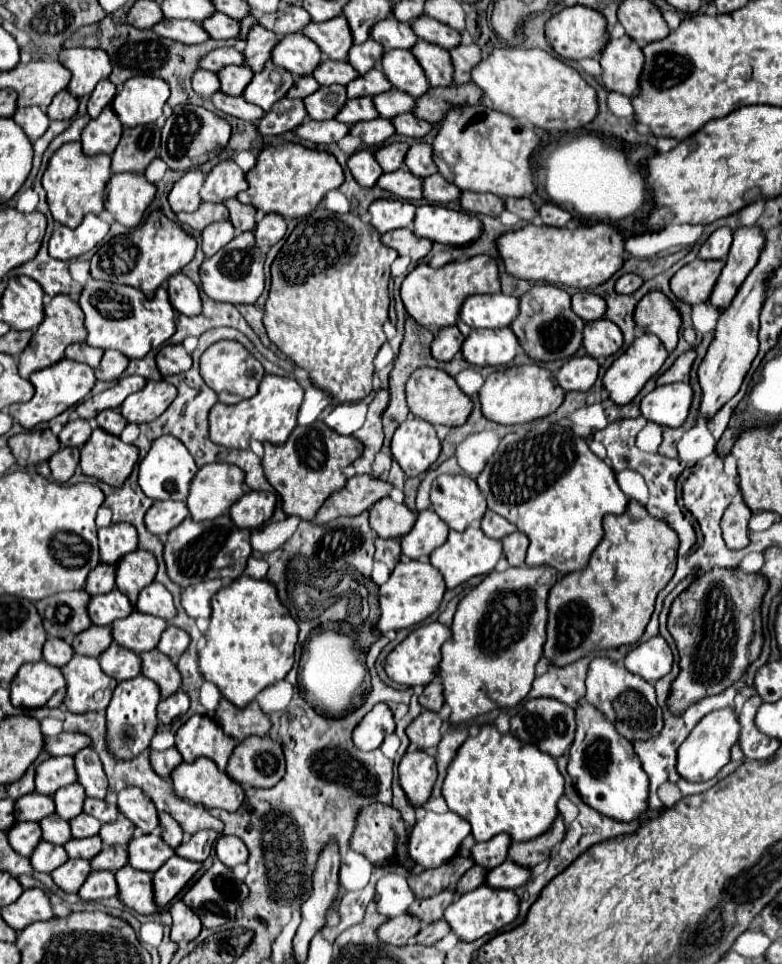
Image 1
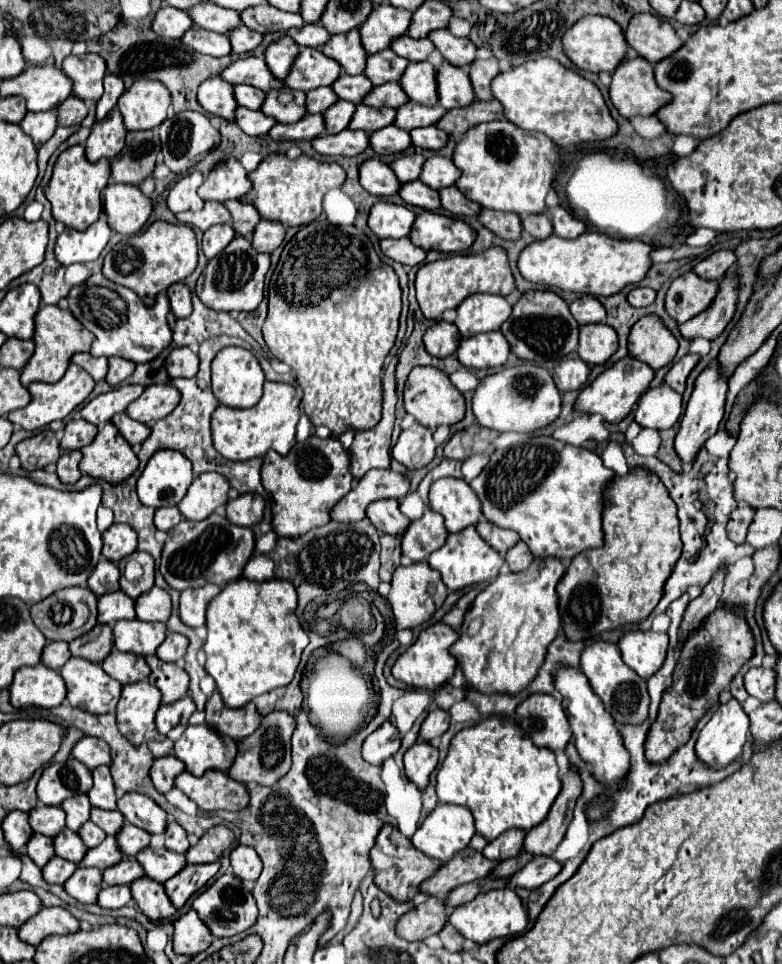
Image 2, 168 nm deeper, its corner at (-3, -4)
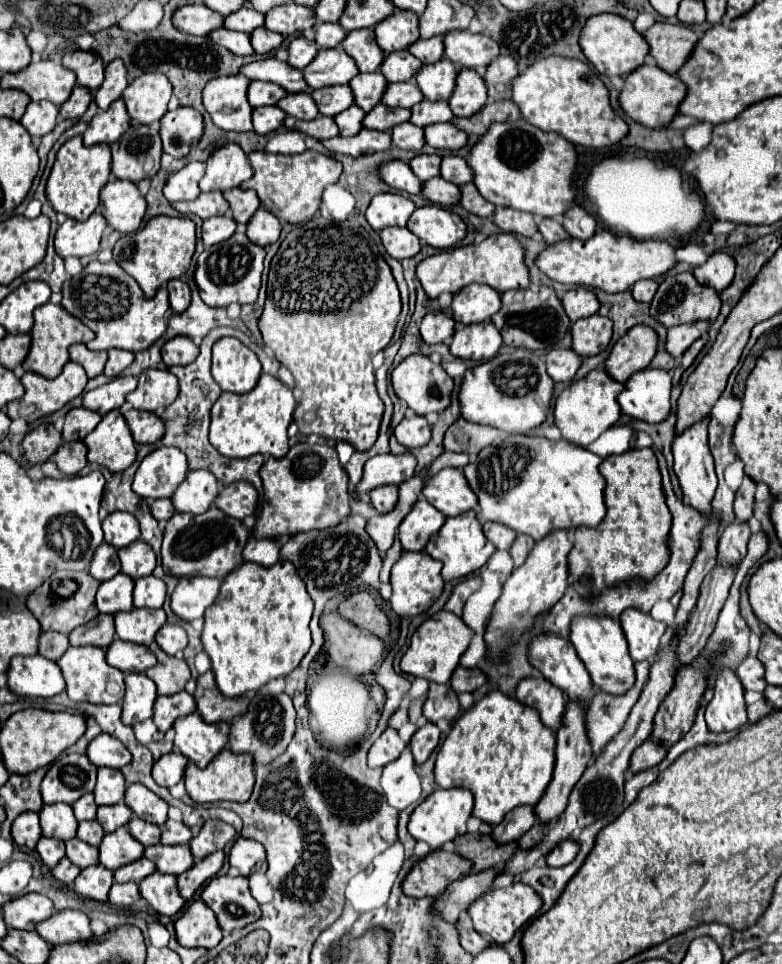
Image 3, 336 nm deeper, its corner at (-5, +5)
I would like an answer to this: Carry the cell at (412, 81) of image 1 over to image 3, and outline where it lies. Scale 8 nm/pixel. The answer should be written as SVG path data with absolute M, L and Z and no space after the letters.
M442 57L438 63L422 65L414 79L418 89L424 93L424 99L448 101L456 85L456 73L458 69L454 71L454 65L446 57Z

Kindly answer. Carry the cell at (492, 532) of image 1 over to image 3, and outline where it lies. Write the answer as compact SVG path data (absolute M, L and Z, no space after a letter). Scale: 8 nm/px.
M488 521L484 523L484 535L494 543L496 549L510 549L510 545L516 539L516 531L512 531L508 525Z

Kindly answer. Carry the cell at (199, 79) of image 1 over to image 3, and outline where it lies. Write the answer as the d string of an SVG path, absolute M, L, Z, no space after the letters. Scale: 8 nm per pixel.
M228 75L210 79L202 91L204 107L212 121L226 131L248 131L252 129L252 107L246 99L248 77Z

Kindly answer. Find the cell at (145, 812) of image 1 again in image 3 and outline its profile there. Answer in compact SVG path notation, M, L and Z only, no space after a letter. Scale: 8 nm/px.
M134 783L126 789L126 805L134 811L136 817L154 825L162 825L168 819L168 803L148 791L148 787L142 783Z

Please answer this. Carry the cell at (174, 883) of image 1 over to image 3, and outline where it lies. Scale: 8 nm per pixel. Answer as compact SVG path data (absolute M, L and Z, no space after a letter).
M216 851L202 861L196 861L188 871L180 873L178 879L178 893L184 899L192 899L192 895L208 881L212 879L224 865L224 851Z

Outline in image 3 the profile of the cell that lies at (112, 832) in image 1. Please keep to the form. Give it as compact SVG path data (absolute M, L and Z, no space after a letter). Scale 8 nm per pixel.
M132 819L130 823L128 823L128 831L130 831L130 835L136 839L136 841L140 841L142 845L156 845L156 843L160 843L160 827L158 825L152 825L152 823L148 823L148 821L144 821L144 819Z

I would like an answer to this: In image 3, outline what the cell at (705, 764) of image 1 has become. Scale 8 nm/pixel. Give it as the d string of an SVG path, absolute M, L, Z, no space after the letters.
M722 671L714 685L714 697L706 707L706 723L712 733L736 731L748 723L744 687L732 671Z

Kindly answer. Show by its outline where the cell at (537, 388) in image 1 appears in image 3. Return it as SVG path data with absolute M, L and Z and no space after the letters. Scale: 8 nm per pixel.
M514 349L512 353L500 353L490 361L468 369L460 389L462 417L472 423L492 425L506 433L518 435L542 425L552 409L554 379L546 371L544 359L536 351Z

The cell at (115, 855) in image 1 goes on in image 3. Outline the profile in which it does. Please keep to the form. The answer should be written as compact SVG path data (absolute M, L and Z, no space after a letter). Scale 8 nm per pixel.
M142 857L142 859L136 859L136 861L124 865L124 867L118 867L118 869L114 871L114 881L116 881L116 883L126 883L126 881L140 883L140 881L142 881L146 875L150 875L152 871L156 871L154 863L148 861L146 857Z

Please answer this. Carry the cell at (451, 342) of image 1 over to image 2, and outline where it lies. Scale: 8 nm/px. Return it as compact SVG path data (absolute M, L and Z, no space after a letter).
M438 320L424 332L424 348L436 358L446 358L456 352L460 344L458 328L446 320Z

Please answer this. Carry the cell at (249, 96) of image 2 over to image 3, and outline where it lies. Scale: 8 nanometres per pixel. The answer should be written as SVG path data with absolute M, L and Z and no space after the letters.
M250 81L248 85L248 101L252 107L264 107L264 105L276 105L278 99L282 99L286 91L276 83L266 81Z

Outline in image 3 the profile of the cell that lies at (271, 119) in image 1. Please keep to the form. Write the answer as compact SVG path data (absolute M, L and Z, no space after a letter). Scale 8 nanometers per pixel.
M318 115L316 119L310 119L310 121L288 117L284 121L284 125L286 125L286 129L296 129L296 131L300 131L304 135L310 135L310 137L318 139L318 141L338 135L338 127L336 127L334 119L328 117L328 115Z

